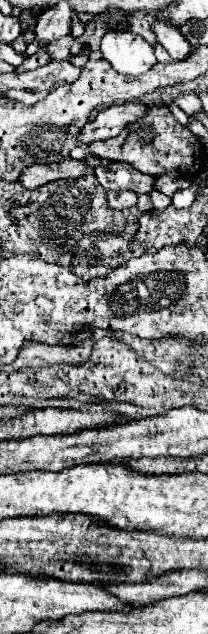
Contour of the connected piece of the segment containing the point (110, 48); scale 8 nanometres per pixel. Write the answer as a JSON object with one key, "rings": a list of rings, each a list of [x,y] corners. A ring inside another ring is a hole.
{"rings":[[[128,30],[106,32],[100,44],[102,58],[124,76],[138,76],[148,72],[156,64],[154,48],[138,34]]]}

